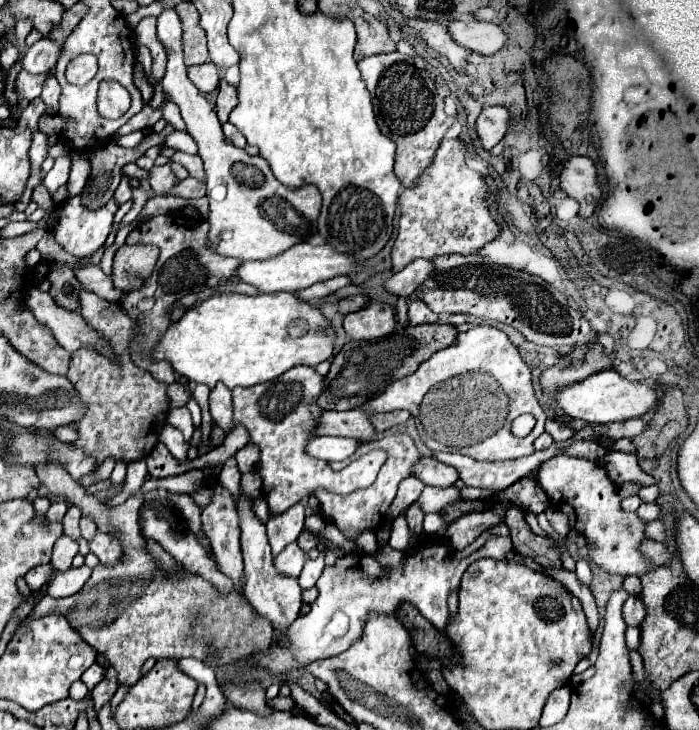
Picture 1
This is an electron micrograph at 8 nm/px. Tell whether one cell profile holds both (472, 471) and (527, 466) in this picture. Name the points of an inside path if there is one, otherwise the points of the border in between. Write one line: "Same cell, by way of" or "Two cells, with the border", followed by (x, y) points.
Same cell, by way of (500, 468)

